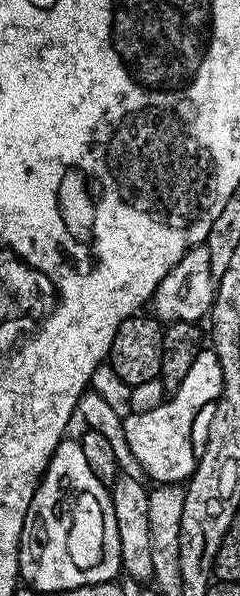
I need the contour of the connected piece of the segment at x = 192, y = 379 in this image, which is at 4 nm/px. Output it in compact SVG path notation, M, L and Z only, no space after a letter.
M201 354L196 364L190 367L190 372L178 386L177 392L169 395L156 411L138 412L124 420L126 442L130 442L134 458L146 465L147 475L156 476L156 484L183 485L191 476L196 468L198 456L195 451L188 452L188 428L195 426L204 404L211 405L213 401L220 399L221 390L218 358L215 354Z

